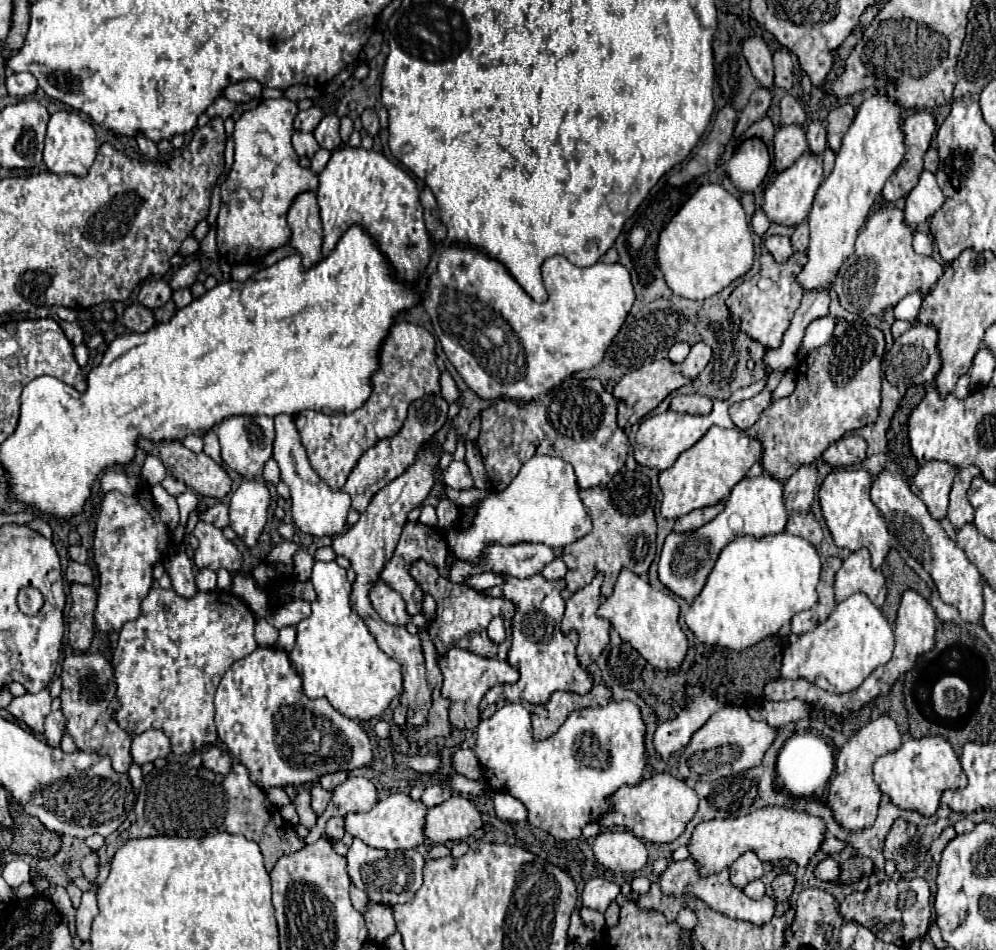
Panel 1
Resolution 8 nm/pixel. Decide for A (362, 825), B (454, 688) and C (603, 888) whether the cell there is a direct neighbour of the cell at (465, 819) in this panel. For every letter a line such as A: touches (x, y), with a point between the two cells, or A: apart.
A: touches (424, 824)
B: apart
C: apart

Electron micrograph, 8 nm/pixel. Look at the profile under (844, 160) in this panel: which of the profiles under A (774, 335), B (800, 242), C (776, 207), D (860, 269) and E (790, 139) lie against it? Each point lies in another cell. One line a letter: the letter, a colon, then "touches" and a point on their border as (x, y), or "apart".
A: touches (800, 271)
B: touches (809, 235)
C: touches (813, 197)
D: touches (852, 254)
E: apart

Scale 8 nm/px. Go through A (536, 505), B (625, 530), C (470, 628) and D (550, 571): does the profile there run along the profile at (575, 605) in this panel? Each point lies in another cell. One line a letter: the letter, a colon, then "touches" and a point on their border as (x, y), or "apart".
A: apart
B: touches (591, 581)
C: apart
D: apart

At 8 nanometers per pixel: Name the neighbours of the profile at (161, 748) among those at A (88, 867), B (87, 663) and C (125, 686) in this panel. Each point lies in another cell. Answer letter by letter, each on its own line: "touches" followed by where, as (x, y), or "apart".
A: apart
B: touches (129, 750)
C: touches (157, 729)

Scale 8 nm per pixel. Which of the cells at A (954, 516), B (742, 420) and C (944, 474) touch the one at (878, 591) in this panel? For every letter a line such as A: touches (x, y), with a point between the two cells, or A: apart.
A: apart
B: apart
C: apart

